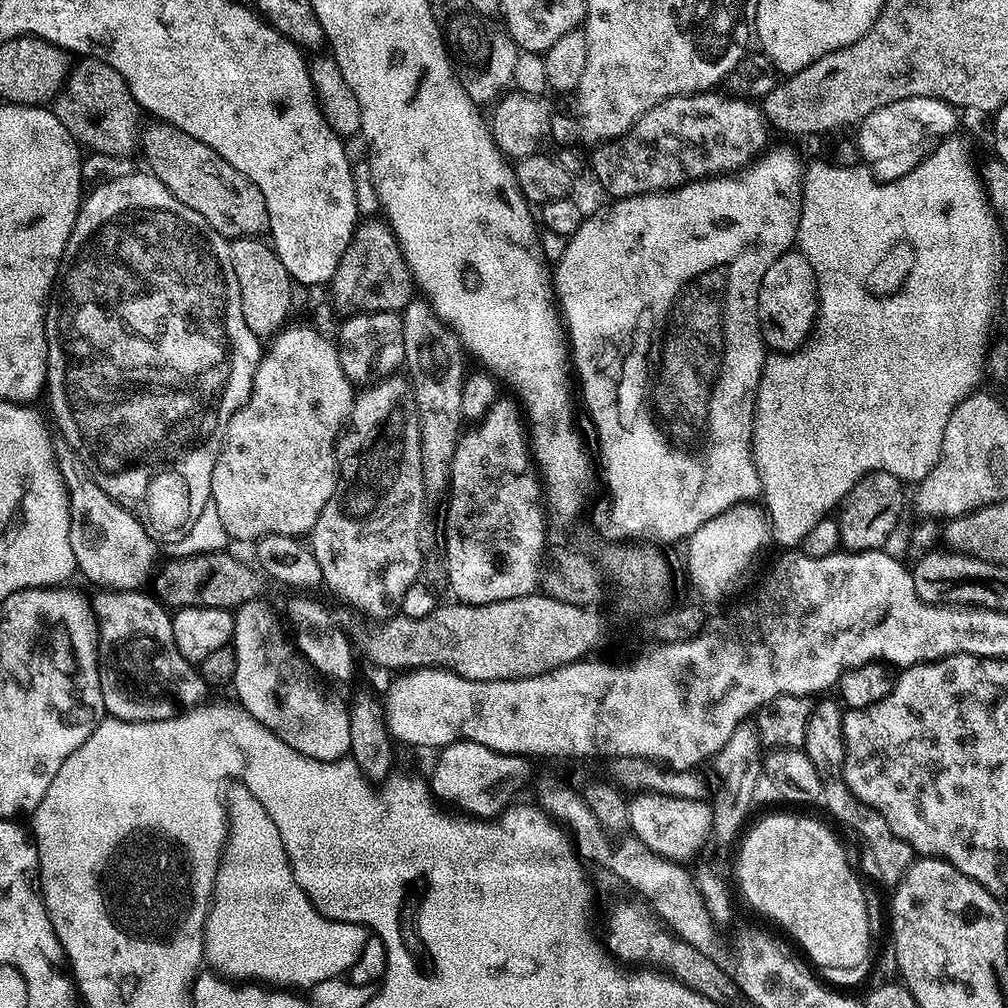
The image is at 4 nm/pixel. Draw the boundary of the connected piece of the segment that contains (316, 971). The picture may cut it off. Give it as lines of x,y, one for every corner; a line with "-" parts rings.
240,780
238,790
240,792
221,790
216,795
217,803
221,803
222,831
218,843
224,850
204,923
204,959
207,967
232,982
259,982
284,990
308,990
328,979
343,977
348,974
344,972
350,971
359,962
370,940
367,927
328,920
321,912
317,912
294,878
279,825
266,812
266,806
259,801
259,797
254,796
248,781

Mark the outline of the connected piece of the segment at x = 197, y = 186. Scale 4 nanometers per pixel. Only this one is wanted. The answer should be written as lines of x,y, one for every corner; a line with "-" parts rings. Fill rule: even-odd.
152,122
142,132
142,152
148,163
147,171
156,176
178,198
186,202
190,210
198,210
218,234
226,238
242,236
259,237
268,232
268,211
266,198
250,178
246,178
222,154
210,150
206,142
190,138
182,130
163,122
-
262,232
262,233
260,233

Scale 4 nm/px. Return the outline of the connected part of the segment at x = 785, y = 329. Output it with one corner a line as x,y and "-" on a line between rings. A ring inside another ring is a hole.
798,250
782,254
766,278
762,278
758,290
758,322
765,345
772,352
795,352
812,335
816,323
816,275
810,262

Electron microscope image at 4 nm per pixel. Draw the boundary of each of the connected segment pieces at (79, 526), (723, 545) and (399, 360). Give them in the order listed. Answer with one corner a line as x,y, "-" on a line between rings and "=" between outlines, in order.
57,435
52,441
52,449
56,455
56,465
64,478
64,485
68,490
68,514
70,516
70,550
74,550
76,567
79,575
84,575
92,584
101,584
104,590
115,590
117,592
134,592
143,589
148,579
152,576
152,567
156,564
156,541
146,534
146,530
140,521
124,508
116,500
111,500
103,490
98,487
92,479
92,473
84,459
74,451
66,442
66,438
=
743,501
715,515
689,536
684,567
700,599
707,605
718,604
732,595
742,584
754,560
771,545
771,521
767,511
753,501
=
362,312
359,316
349,316
343,321
338,339
338,351
342,370
346,378
356,386
371,386
378,380
387,380
403,365
404,343
402,342
402,322
395,312

